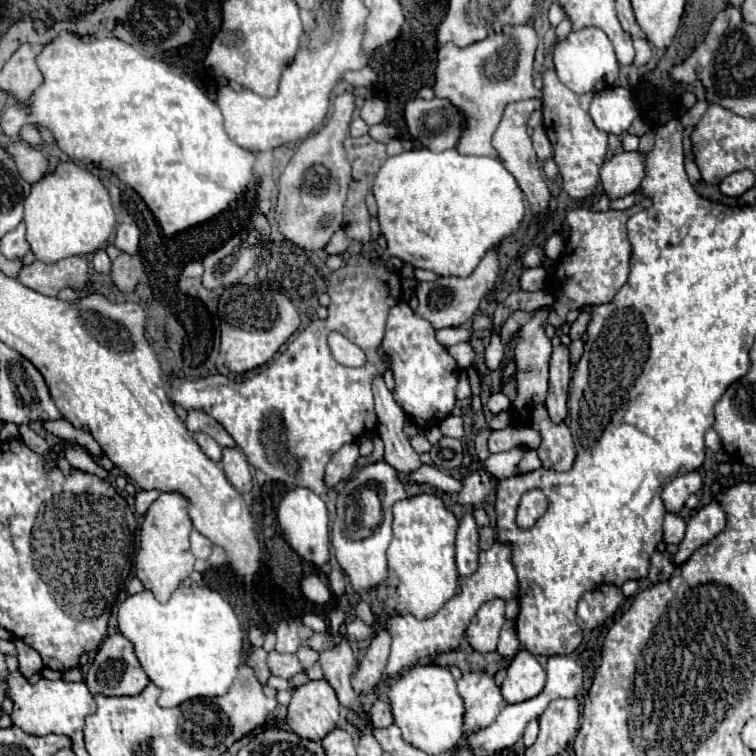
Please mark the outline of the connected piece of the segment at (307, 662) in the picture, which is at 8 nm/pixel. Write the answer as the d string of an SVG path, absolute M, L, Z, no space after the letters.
M303 646L297 650L297 656L301 658L301 662L303 662L303 666L305 666L305 668L313 666L313 664L317 662L317 658L319 658L319 654L317 654L317 652L313 652L311 648L303 648Z

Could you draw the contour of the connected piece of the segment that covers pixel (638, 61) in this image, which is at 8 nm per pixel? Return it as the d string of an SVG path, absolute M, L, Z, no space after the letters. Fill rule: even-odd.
M633 40L633 44L635 44L635 60L633 60L633 64L635 66L641 66L641 64L645 64L645 60L651 60L651 48L649 48L649 44L647 44L647 40Z

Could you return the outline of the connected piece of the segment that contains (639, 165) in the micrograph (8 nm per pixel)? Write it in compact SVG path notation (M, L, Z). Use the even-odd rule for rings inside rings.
M621 152L615 154L601 168L601 184L611 200L623 198L635 192L645 178L645 158L643 152Z

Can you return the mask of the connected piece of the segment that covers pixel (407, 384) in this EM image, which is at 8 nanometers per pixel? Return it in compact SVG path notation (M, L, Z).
M397 302L389 310L383 350L389 354L389 368L395 374L395 402L417 428L429 430L453 412L459 366L447 348L435 340L433 326L427 320L415 316L407 302Z

